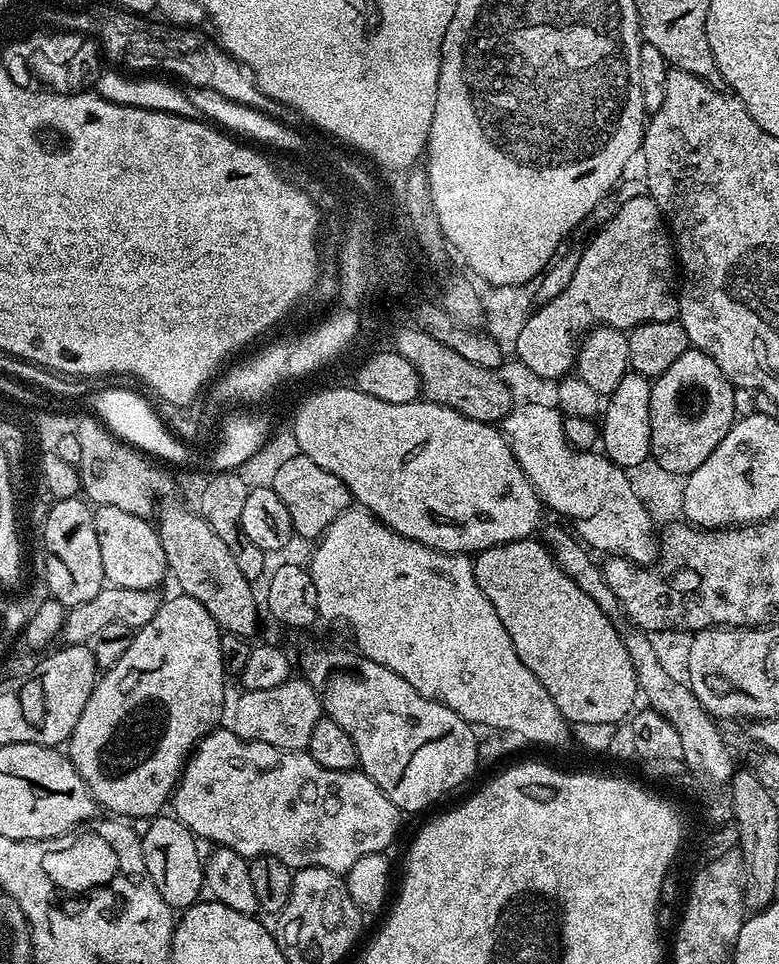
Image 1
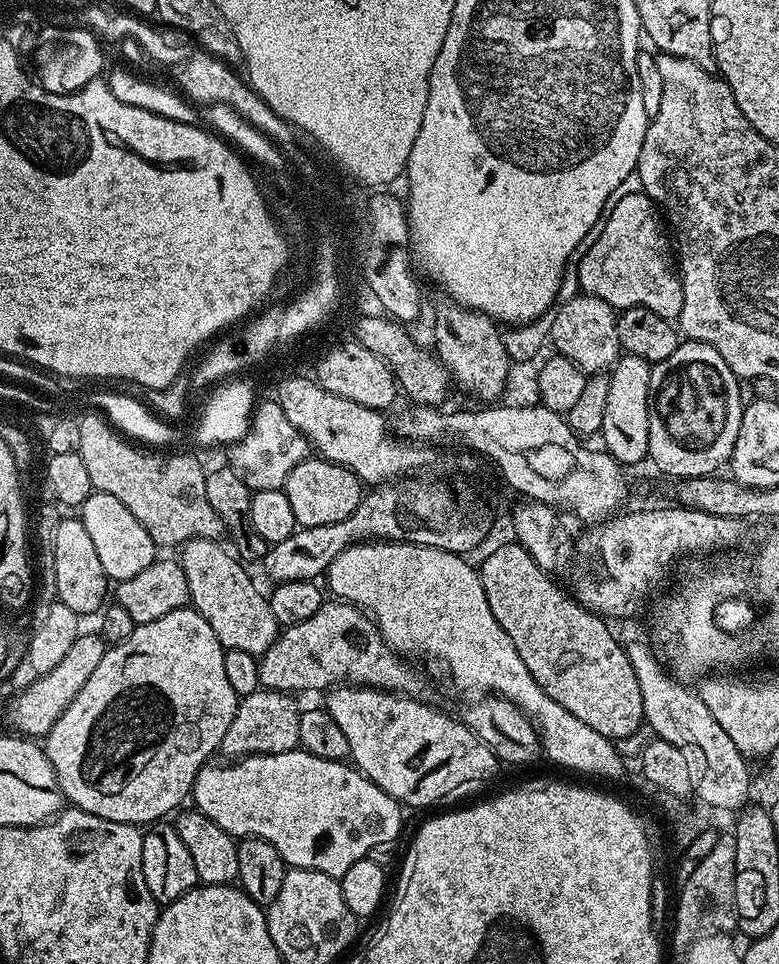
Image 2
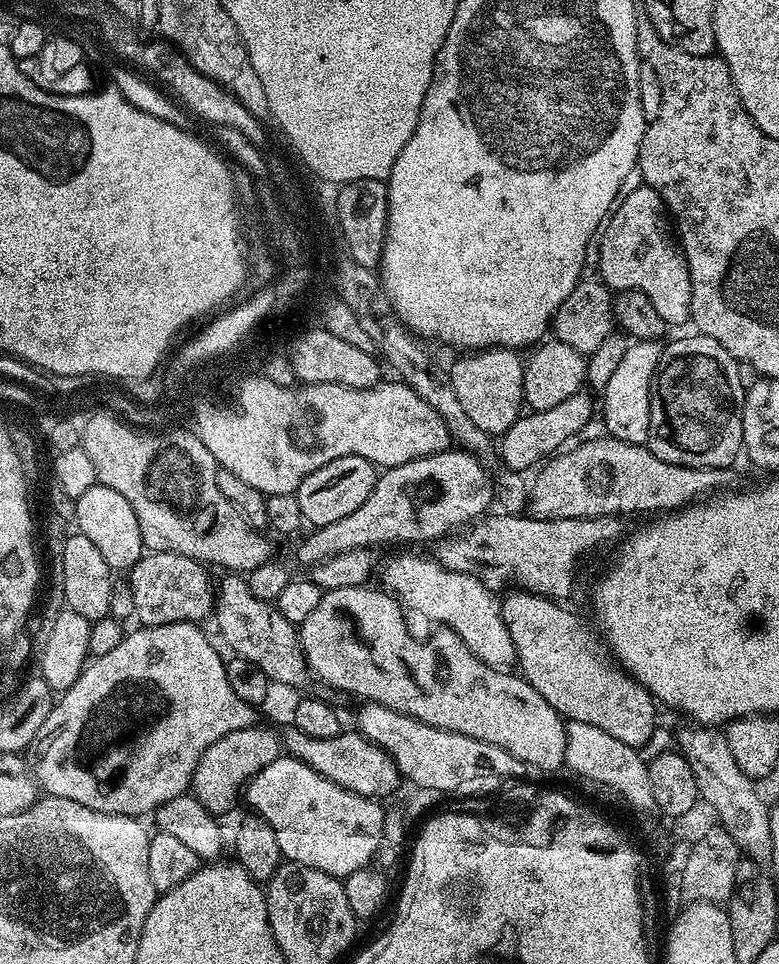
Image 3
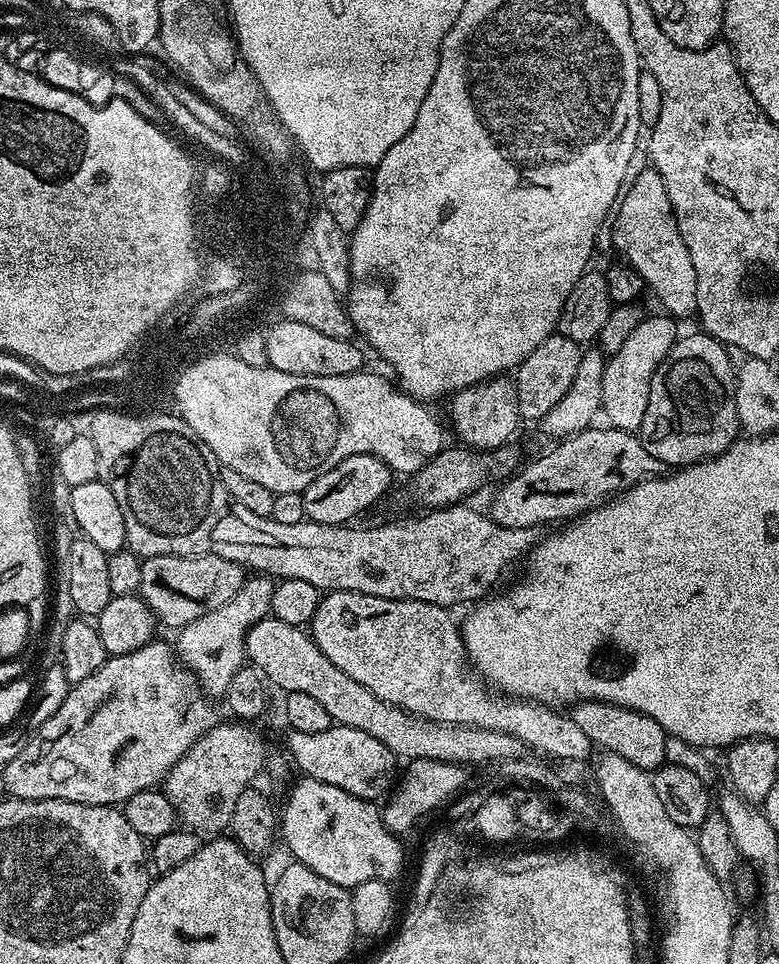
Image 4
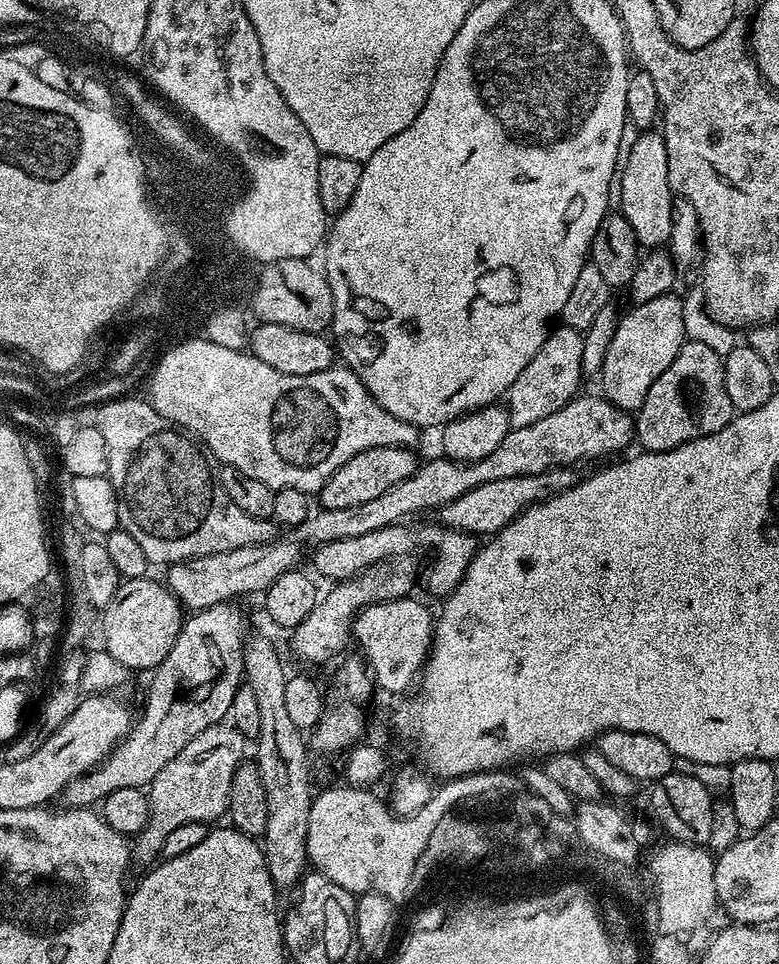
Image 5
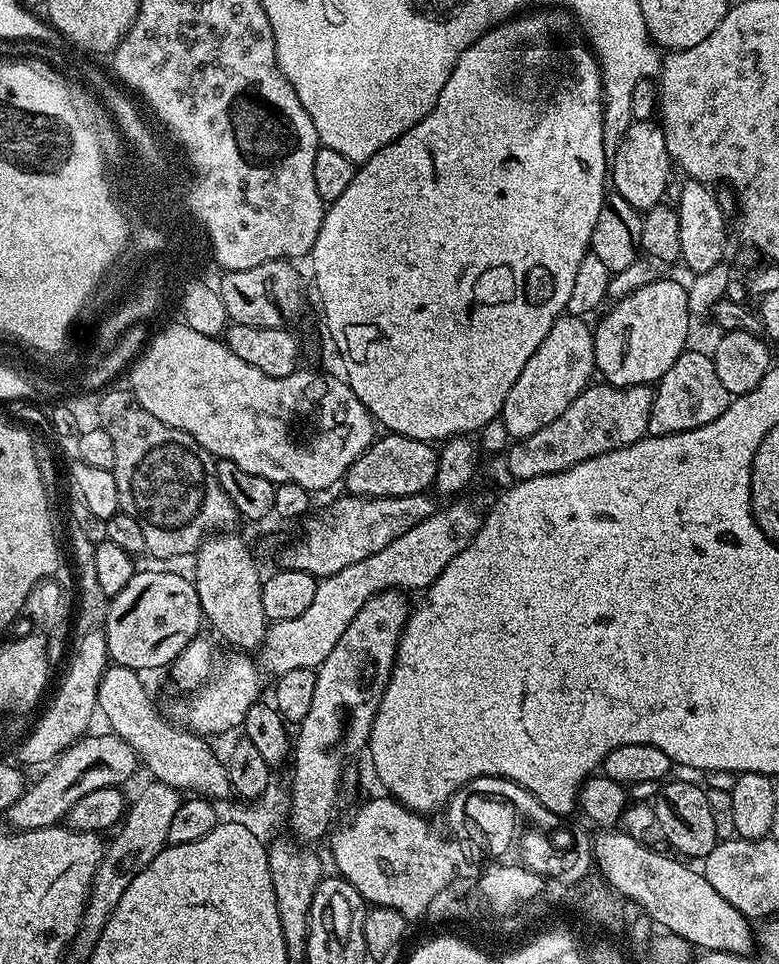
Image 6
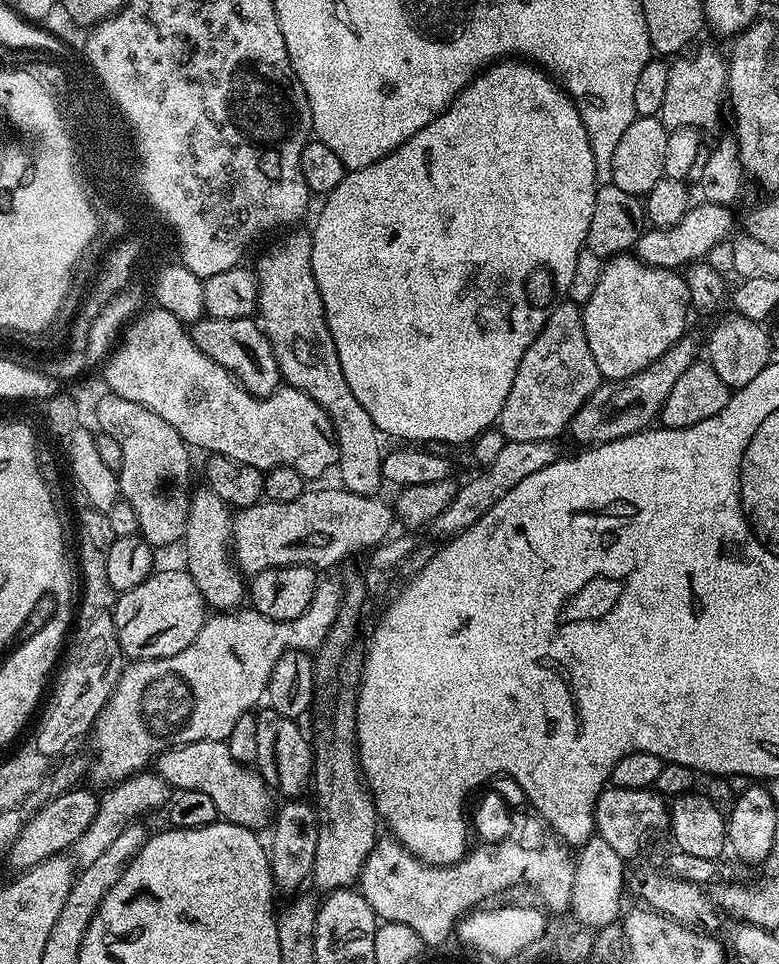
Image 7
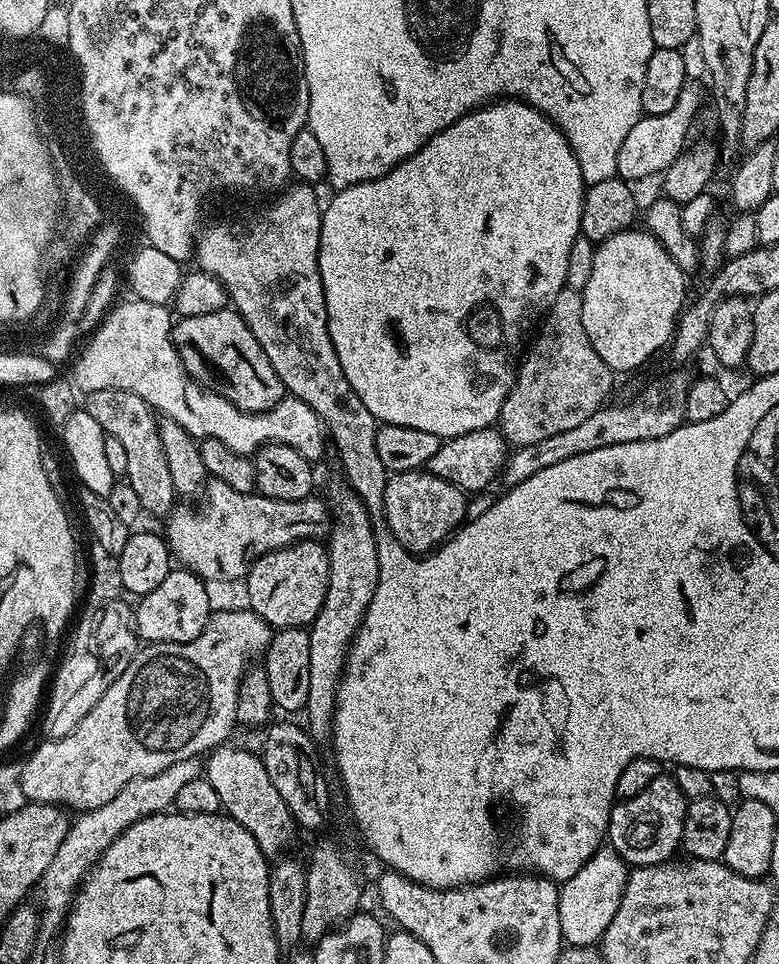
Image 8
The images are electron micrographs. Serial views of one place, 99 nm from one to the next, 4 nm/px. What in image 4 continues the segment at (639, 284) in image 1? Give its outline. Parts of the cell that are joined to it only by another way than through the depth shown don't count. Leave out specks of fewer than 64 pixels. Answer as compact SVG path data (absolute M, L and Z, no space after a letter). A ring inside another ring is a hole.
M649 166L642 170L630 190L621 195L611 224L612 244L620 251L619 259L640 275L650 292L652 288L664 307L661 309L673 318L691 317L698 302L698 274L694 274L690 250L686 250L686 242L682 242L676 225L670 194L666 194L666 182L662 182L655 168Z

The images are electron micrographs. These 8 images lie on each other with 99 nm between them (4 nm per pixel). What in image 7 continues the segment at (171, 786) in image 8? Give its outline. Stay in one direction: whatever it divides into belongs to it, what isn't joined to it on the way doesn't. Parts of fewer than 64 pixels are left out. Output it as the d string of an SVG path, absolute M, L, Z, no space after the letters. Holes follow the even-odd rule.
M152 770L137 772L136 775L128 777L127 780L120 781L119 784L109 787L106 794L99 797L97 816L90 826L86 827L86 832L78 838L74 845L74 860L80 868L90 866L97 858L108 849L126 826L137 823L147 812L156 812L165 807L170 800L170 785Z

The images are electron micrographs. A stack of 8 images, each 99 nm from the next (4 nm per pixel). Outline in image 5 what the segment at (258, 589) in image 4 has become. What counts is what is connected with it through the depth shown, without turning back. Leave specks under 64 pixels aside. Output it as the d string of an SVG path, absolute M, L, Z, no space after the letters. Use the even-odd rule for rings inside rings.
M239 603L215 604L191 613L192 616L183 621L178 638L174 638L174 646L170 646L170 654L151 673L152 681L148 684L148 701L144 704L144 717L135 721L128 735L113 748L112 753L101 764L91 768L84 776L74 778L64 787L62 804L66 808L92 808L99 805L112 791L134 787L147 789L152 783L154 774L190 742L190 738L198 738L202 730L221 723L228 716L230 706L234 702L234 694L244 678L244 612Z

